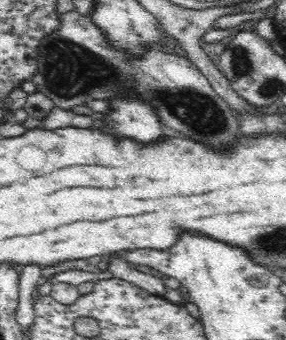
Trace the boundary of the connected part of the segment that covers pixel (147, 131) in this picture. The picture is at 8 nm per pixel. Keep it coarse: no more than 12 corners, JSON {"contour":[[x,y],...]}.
{"contour":[[118,99],[102,121],[139,143],[163,137],[161,119],[141,99]]}

